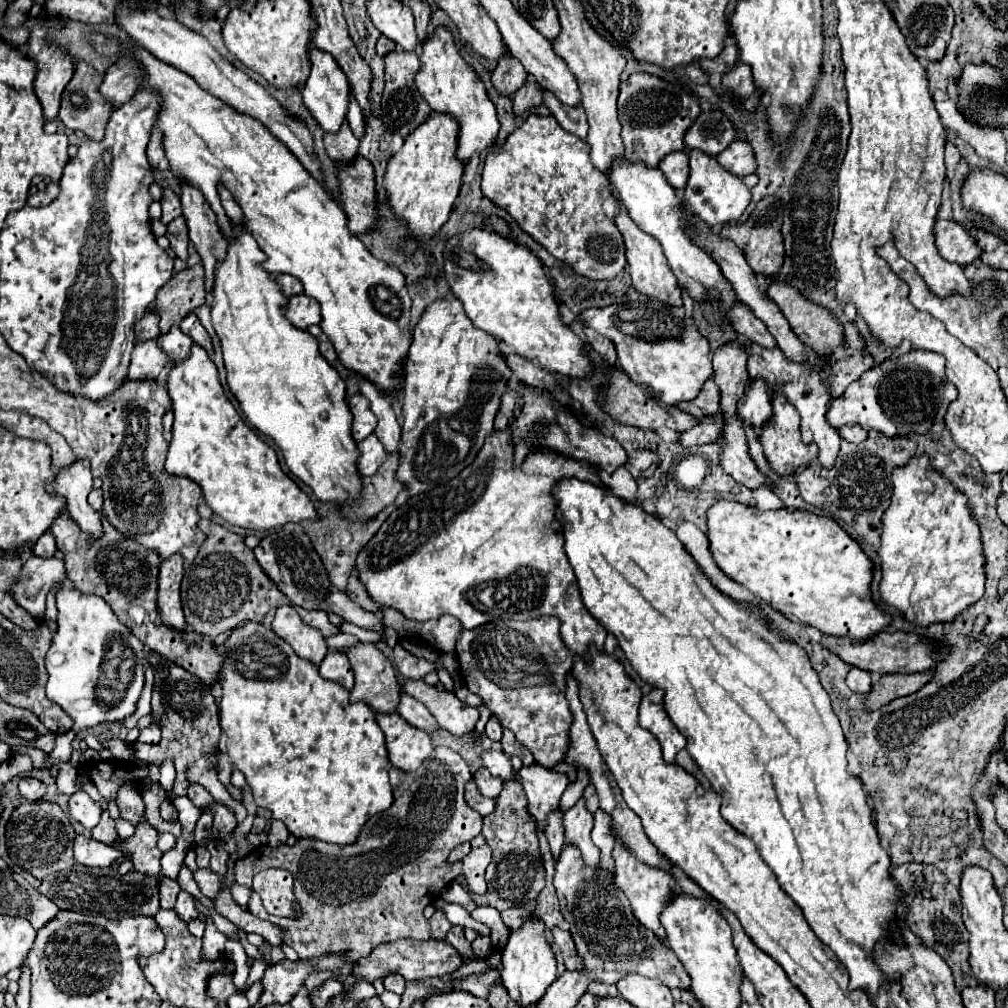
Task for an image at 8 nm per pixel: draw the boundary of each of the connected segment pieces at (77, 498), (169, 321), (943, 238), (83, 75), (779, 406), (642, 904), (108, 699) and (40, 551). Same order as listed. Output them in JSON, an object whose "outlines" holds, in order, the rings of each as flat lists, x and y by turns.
{"outlines":[[[76,460,68,468,62,468,52,482,54,490,66,500,66,512,80,524,86,534,98,538,102,532,102,514,96,512,86,496,92,490,92,474,88,460]],[[196,264,172,276,156,296,154,308,160,314,160,332,166,334,174,324,180,324,192,310,206,302,204,298,204,266]],[[938,218,934,232,936,232,936,246,946,260,964,266,980,258,982,248,978,246,976,238,954,220]],[[78,62,74,78,70,80,68,88,62,92,62,106,58,112,60,122,70,130,82,130,90,140,102,140,106,124,110,120,110,114,114,112,114,106,100,94,102,74,98,74,90,64]],[[774,390,772,392,772,416,770,420,762,426,762,436,760,442,764,446,764,454,768,458,768,462,772,464,772,468,778,474,794,474,800,466,808,464,812,458,812,448,808,444,802,442,800,438,800,416,796,412,796,408,788,402,788,398,782,394,782,390]],[[616,840,616,848,614,848,614,862,616,862,616,886,622,888,622,892,626,892,632,908,634,908,634,916,650,930,658,932,660,940,666,940,666,932,660,924,660,912,662,908,668,904,668,898,674,896,676,892,676,876,672,872,658,868,652,868,648,864,644,864,642,860,638,860,620,840]],[[60,588,56,592,56,606,58,628,46,654,46,670,50,676,46,696,70,714,76,732,82,728,92,728,100,722,122,722,134,712,136,700,144,686,144,644,118,618,110,618,110,614,114,614,112,608,96,594,84,594,76,588]],[[44,532,44,534,36,540,36,544,34,544,34,548,32,548,32,554,34,554,34,556,40,556,40,558,52,558,54,552,56,552,54,536,50,536,50,532]]]}

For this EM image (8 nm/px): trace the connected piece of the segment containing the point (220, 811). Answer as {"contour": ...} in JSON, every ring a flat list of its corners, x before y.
{"contour":[[214,804,214,808,208,808,208,810,214,814,214,838,222,838,236,828,238,822,224,804]]}

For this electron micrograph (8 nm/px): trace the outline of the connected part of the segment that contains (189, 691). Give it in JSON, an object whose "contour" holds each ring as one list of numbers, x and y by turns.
{"contour":[[176,664,168,666,168,676,162,682,162,740,156,746,150,744,134,744,134,756,140,762,156,764,164,758,170,758,176,766,176,778,174,780,173,794,175,796,185,796,188,790,188,780,186,780,186,766,200,758,200,756,212,756,220,744,220,722,218,722,218,710,214,704,214,698,210,694,210,688,202,684,196,676,190,676,184,668,178,668]]}

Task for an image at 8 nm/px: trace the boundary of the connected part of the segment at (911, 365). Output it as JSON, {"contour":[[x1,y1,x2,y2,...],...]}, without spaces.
{"contour":[[910,350,898,358,886,358,882,364,874,364,866,370,840,398,832,400,826,418,834,428,842,426,840,436,848,442,866,440,870,428,890,438,904,434,926,434,936,420,940,422,944,418,954,398,956,386,946,380,944,358,926,350]]}

